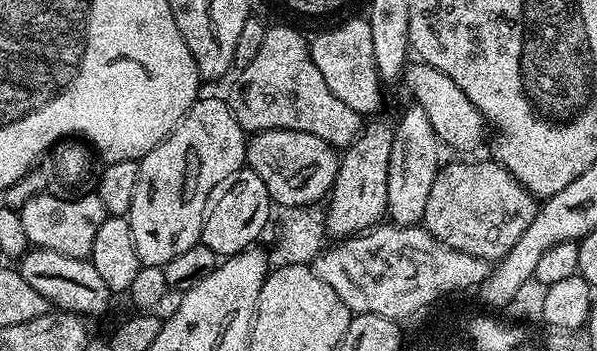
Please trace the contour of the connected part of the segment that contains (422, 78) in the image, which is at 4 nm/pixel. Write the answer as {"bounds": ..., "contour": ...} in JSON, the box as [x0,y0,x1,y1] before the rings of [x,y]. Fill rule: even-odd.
{"bounds":[403,63,487,149],"contour":[[[424,63],[416,64],[410,64],[404,70],[403,85],[409,88],[412,100],[423,107],[423,111],[427,111],[427,119],[431,119],[438,142],[453,149],[475,148],[484,139],[485,133],[487,137],[487,122],[475,103],[471,103],[471,99],[467,99],[467,95],[463,95],[463,91],[459,91],[459,87],[455,87],[447,75],[443,75],[443,71]]]}

